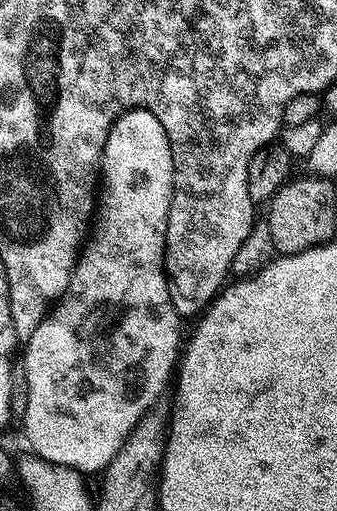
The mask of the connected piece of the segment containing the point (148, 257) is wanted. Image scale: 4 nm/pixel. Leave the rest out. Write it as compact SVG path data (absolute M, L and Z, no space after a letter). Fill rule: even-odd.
M128 108L107 132L101 162L101 192L93 214L95 230L82 246L69 287L25 342L27 350L21 364L28 376L28 407L21 426L34 456L56 463L73 463L84 475L106 470L141 415L162 398L159 396L167 380L170 377L172 380L181 353L181 318L173 307L171 287L163 272L163 255L167 251L167 216L174 190L175 164L165 127L147 109Z

